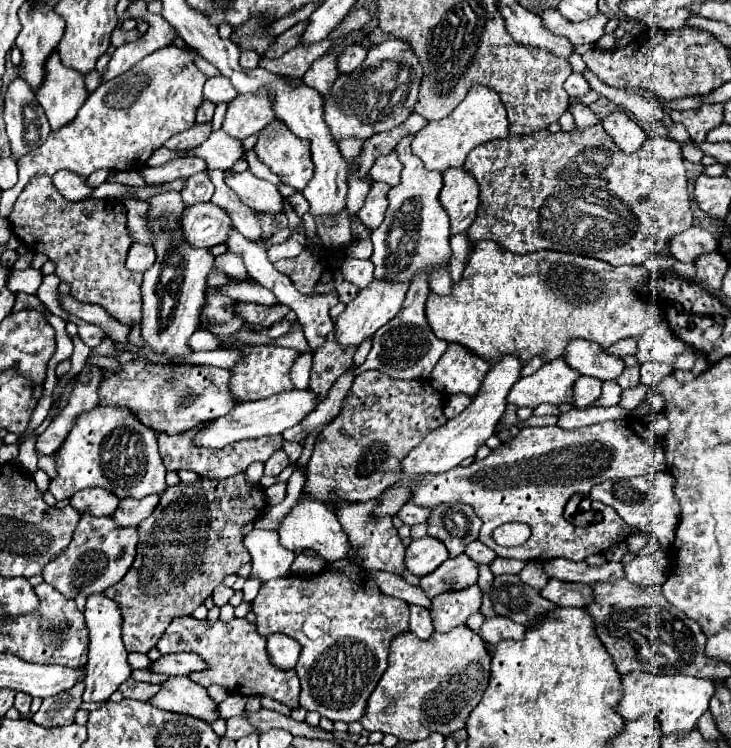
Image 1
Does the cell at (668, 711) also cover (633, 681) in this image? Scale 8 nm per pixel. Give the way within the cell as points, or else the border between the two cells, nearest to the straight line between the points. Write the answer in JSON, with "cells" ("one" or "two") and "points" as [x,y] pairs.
{"cells":"one","points":[[667,697],[646,695]]}

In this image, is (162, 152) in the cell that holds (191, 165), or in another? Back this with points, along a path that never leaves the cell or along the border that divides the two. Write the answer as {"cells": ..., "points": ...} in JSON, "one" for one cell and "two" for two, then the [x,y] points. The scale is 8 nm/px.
{"cells":"two","points":[[146,165],[154,166],[156,168],[158,166],[163,166],[164,164],[166,164],[166,162],[174,160],[176,157],[178,157]]}

